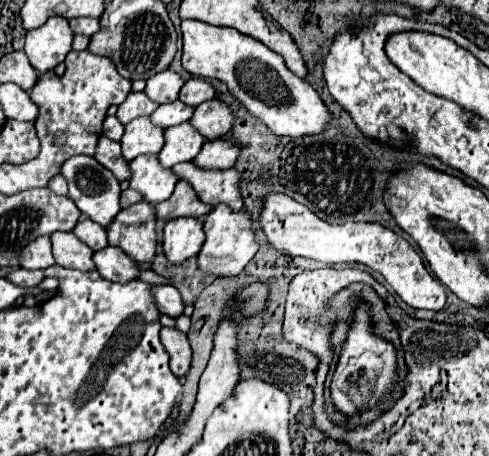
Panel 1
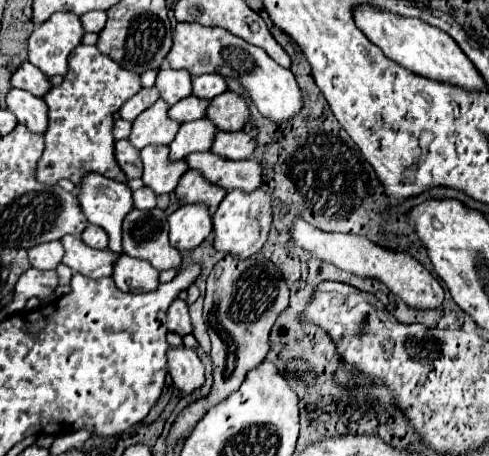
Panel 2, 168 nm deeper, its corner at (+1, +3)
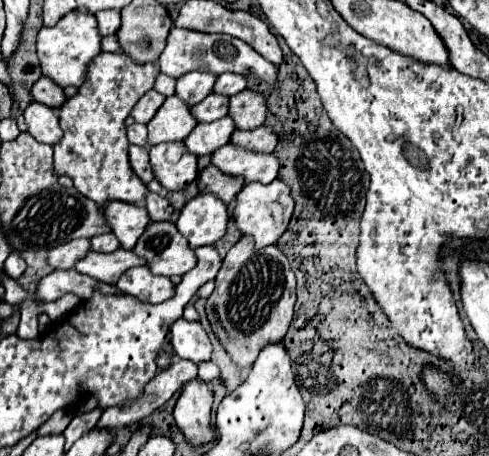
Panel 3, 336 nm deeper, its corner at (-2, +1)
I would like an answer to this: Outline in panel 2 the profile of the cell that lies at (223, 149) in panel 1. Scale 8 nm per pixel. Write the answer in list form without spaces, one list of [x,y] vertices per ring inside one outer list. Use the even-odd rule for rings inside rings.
[[[218,131],[212,143],[212,153],[220,157],[224,155],[228,159],[248,159],[254,147],[256,147],[256,141],[252,139],[252,135],[244,131],[236,131],[236,133]]]

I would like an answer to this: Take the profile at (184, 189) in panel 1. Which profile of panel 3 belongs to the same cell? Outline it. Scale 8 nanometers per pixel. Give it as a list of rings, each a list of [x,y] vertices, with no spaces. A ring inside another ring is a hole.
[[[207,165],[199,173],[199,191],[201,193],[215,193],[223,203],[235,199],[235,195],[243,189],[245,181],[233,175],[219,171],[215,165]]]

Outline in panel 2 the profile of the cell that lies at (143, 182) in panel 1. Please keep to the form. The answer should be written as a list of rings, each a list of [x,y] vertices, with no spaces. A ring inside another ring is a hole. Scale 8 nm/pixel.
[[[144,147],[140,151],[140,159],[144,165],[142,181],[146,187],[150,187],[156,195],[172,193],[178,185],[178,179],[188,169],[184,161],[170,161],[168,159],[168,147]]]

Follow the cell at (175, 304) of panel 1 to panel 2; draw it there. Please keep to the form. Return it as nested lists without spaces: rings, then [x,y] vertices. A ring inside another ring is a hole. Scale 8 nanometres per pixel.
[[[182,299],[172,301],[172,305],[168,307],[168,329],[176,331],[180,335],[192,333],[192,323],[188,317],[188,305]]]

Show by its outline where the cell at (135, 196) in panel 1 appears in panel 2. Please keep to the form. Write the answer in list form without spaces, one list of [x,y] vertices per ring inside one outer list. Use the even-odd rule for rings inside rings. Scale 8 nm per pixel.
[[[140,187],[138,191],[134,191],[132,199],[134,199],[134,207],[138,207],[138,209],[154,209],[156,207],[156,195],[148,187]]]

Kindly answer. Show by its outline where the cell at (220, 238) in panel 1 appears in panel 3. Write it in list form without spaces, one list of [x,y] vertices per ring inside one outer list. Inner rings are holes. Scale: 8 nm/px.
[[[275,179],[271,185],[247,183],[237,195],[237,207],[233,217],[241,233],[255,237],[255,247],[261,249],[261,247],[277,243],[277,239],[283,235],[283,231],[287,229],[291,221],[293,207],[295,207],[295,201],[291,197],[291,189],[281,179]]]

